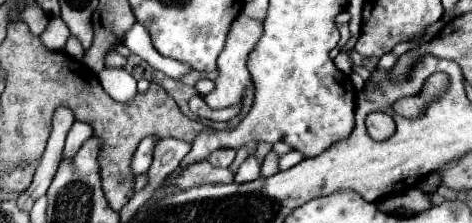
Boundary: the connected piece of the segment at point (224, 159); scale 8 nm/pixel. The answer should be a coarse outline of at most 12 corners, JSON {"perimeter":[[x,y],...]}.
{"perimeter":[[217,149],[207,157],[215,167],[229,167],[235,149]]}

